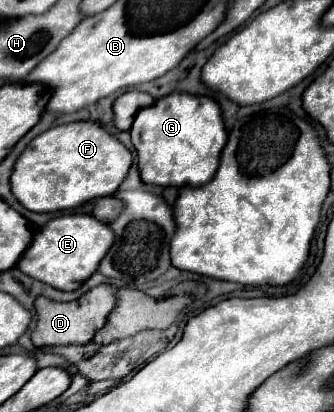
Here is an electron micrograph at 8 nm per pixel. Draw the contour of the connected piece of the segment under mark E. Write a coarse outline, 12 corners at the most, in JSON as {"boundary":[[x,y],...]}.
{"boundary":[[90,214],[46,222],[16,262],[76,290],[114,242]]}

